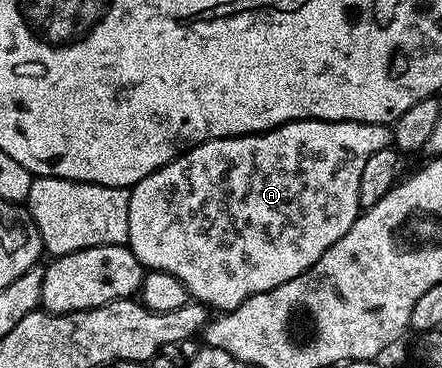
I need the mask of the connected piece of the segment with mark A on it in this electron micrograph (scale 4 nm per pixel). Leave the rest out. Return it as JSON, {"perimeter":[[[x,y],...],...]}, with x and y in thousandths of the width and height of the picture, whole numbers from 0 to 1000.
{"perimeter":[[[670,323],[665,334],[645,334],[638,345],[620,345],[613,356],[593,356],[577,367],[536,367],[529,378],[480,378],[430,399],[400,432],[369,448],[351,470],[324,481],[294,516],[294,639],[287,668],[301,685],[321,726],[339,736],[376,736],[387,753],[405,753],[414,774],[443,821],[462,823],[493,848],[527,845],[550,818],[572,802],[622,785],[667,753],[676,753],[695,731],[794,622],[819,571],[812,546],[812,489],[821,484],[821,459],[830,448],[830,427],[839,416],[864,410],[889,383],[887,353],[867,334],[742,334],[735,323]]]}

